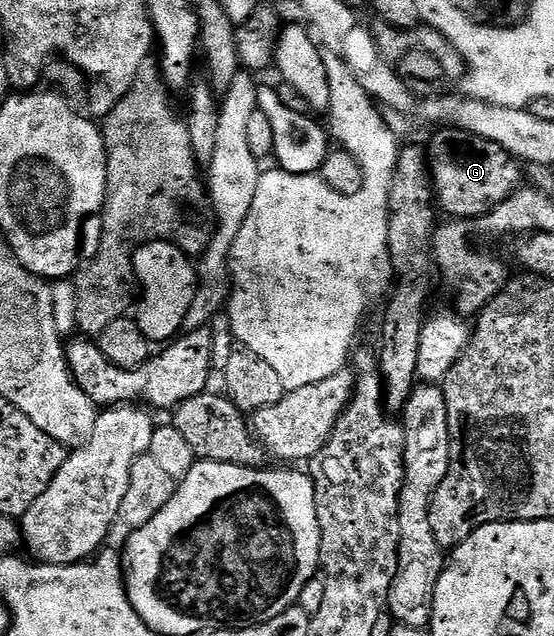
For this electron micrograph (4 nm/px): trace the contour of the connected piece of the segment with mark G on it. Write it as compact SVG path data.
M443 128L440 134L429 145L429 165L431 167L431 181L435 188L435 197L441 205L441 210L455 220L478 220L484 214L489 214L509 200L509 196L516 194L524 185L523 170L520 159L515 158L501 144L493 140L484 140L481 136L471 134L468 130Z

